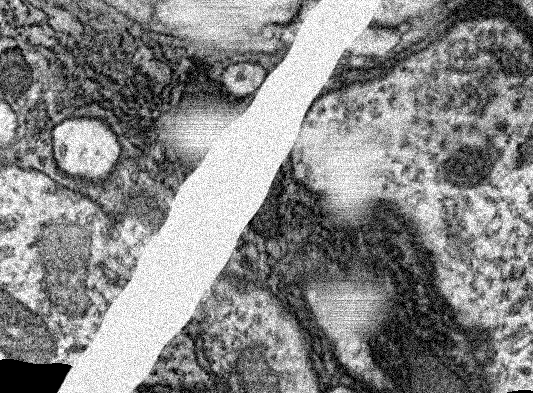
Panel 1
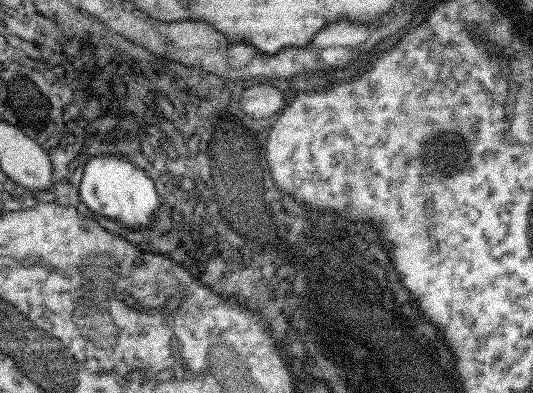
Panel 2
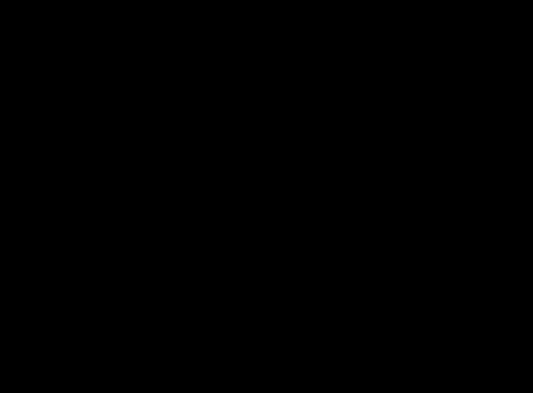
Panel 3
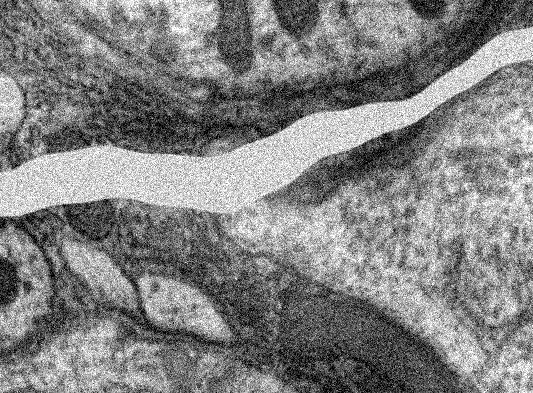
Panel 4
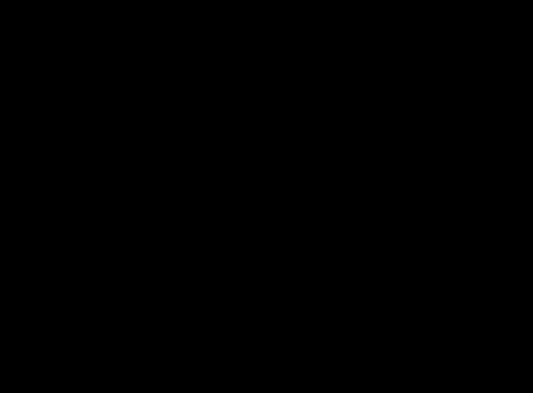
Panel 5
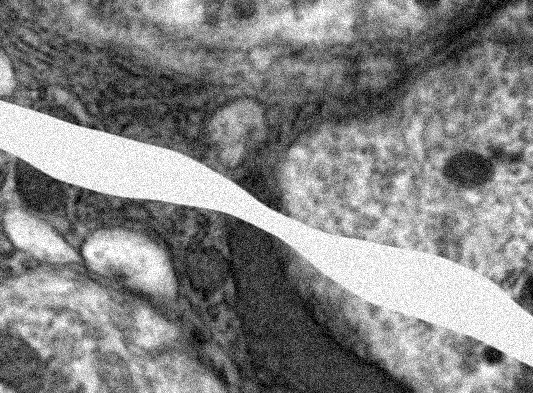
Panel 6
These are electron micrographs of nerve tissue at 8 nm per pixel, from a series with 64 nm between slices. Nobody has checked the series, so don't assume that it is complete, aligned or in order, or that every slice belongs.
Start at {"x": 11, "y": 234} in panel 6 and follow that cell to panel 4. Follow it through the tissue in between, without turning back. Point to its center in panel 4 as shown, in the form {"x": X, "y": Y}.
{"x": 105, "y": 280}

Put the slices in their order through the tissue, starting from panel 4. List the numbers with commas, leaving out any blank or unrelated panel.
4, 6, 2, 1

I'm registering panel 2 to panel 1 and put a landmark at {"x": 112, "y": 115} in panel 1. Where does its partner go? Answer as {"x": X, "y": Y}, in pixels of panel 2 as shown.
{"x": 141, "y": 143}

